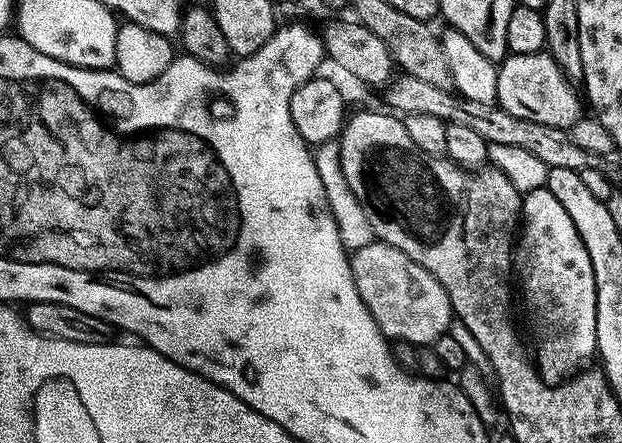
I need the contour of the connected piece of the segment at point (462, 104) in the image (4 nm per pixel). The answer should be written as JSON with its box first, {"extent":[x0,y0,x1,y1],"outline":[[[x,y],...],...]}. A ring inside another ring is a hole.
{"extent":[384,74,601,171],"outline":[[[408,74],[397,75],[386,87],[384,100],[385,107],[398,114],[410,115],[412,113],[431,114],[440,117],[447,124],[456,124],[477,132],[489,145],[520,146],[528,150],[536,158],[540,158],[546,166],[558,169],[572,169],[581,171],[585,168],[600,168],[601,157],[580,149],[572,143],[569,133],[565,129],[554,128],[546,123],[530,122],[527,119],[516,118],[508,114],[496,104],[484,104],[464,99],[453,91],[436,88],[432,83],[423,82]],[[397,76],[399,76],[397,78]]]}

